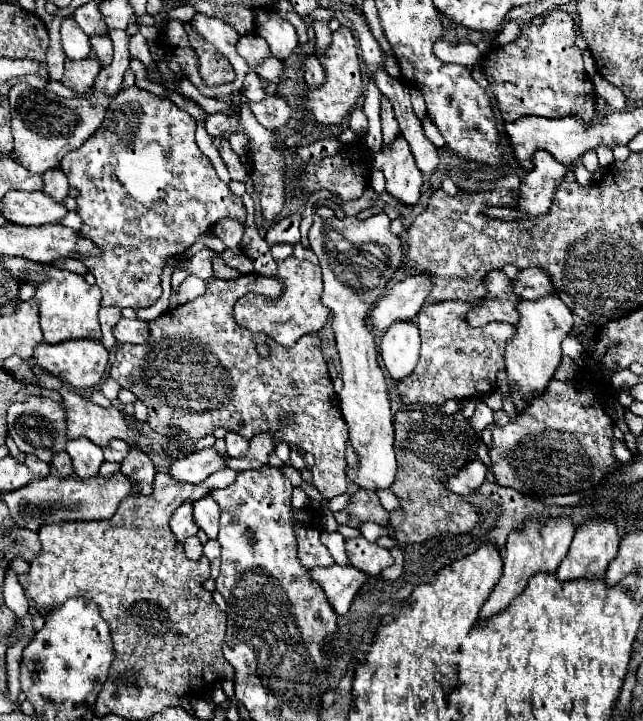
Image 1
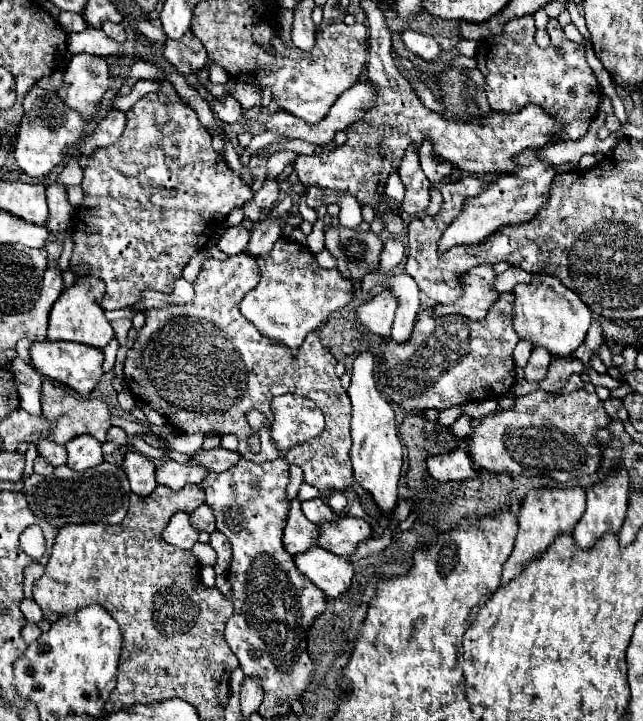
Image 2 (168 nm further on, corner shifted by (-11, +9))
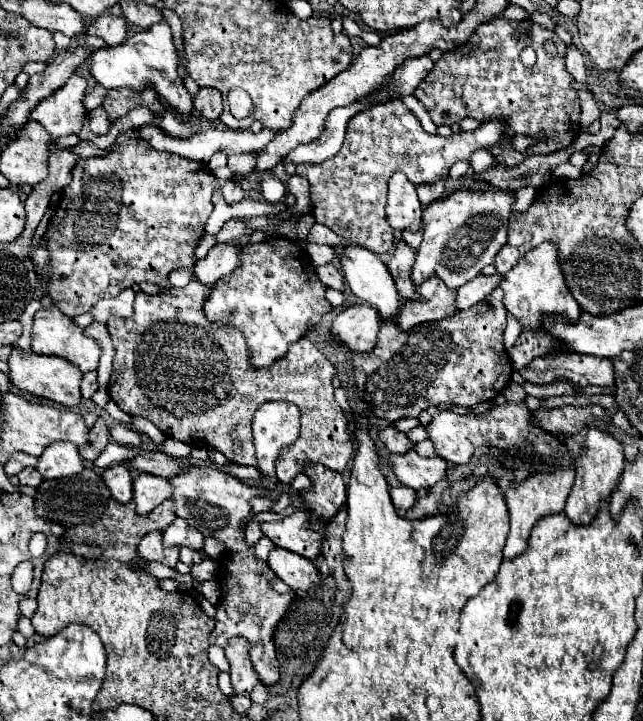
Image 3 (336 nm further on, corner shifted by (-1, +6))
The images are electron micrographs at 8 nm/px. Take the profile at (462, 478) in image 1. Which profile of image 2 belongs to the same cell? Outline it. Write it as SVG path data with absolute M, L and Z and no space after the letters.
M461 448L447 456L431 456L427 460L427 470L439 482L477 478L477 468L473 468L471 456Z

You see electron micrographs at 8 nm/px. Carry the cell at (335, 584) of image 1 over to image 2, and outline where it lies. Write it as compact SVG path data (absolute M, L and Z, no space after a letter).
M311 548L311 552L295 556L295 564L329 598L337 598L349 592L355 568L347 558L335 556L323 548Z

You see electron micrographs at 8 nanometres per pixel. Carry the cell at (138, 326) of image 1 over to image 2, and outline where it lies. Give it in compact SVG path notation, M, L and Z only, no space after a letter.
M115 320L115 322L111 322L111 326L113 326L113 330L115 330L115 338L117 338L121 344L125 344L123 338L125 338L127 332L131 330L131 320Z

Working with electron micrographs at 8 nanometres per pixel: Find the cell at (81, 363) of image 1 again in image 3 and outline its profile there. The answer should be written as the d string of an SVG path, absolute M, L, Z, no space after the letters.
M13 349L9 355L9 379L11 383L31 395L43 397L43 399L51 399L63 407L75 407L81 401L81 393L79 393L79 385L81 385L81 371L77 371L77 367L73 367L71 363L65 363L65 359L57 359L57 357L45 357L45 355L37 355L31 351L21 351L21 349Z

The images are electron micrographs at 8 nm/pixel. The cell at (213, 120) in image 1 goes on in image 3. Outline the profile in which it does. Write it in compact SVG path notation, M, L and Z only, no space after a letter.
M201 87L193 101L195 101L195 111L201 113L205 119L215 121L223 111L221 93L215 87Z

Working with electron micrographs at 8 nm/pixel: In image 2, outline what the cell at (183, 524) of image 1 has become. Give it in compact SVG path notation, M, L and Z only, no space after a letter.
M189 512L173 514L169 526L163 530L163 540L175 544L177 548L193 548L193 544L199 540L199 530L191 528L189 518L191 518Z

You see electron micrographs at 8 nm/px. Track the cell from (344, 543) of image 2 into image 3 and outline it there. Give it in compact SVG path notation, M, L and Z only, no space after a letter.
M297 509L289 517L283 517L281 521L269 521L261 523L261 531L265 537L269 537L277 547L293 551L305 559L317 559L323 529L321 531L309 531L307 529L307 517L309 513L305 509Z

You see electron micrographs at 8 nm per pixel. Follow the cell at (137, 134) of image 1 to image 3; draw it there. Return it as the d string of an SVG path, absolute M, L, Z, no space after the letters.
M137 129L119 133L111 155L105 159L79 159L71 171L73 179L63 189L51 223L43 235L49 249L49 289L53 303L63 315L75 317L89 313L99 299L119 295L133 283L167 281L171 271L193 267L195 247L205 231L205 223L213 211L211 195L221 191L227 203L245 199L239 183L217 179L207 165L181 159L173 153L153 151L145 141L137 139Z

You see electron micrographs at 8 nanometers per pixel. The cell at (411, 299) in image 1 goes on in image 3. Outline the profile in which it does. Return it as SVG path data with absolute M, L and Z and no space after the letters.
M369 305L345 307L331 325L331 337L355 353L371 353L379 331L379 313Z

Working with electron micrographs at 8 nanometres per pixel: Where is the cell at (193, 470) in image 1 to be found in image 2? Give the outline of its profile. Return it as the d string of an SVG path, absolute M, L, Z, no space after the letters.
M165 460L165 464L161 464L161 468L157 468L157 482L165 484L173 490L181 490L185 484L193 482L199 484L201 480L205 480L207 476L207 468L203 468L201 464L195 462L175 462L175 460Z

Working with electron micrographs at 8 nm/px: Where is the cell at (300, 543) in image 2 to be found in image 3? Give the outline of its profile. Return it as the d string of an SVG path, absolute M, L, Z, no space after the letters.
M261 537L259 543L255 545L255 559L261 559L261 561L267 561L267 555L269 551L273 549L273 543L269 543L269 539Z

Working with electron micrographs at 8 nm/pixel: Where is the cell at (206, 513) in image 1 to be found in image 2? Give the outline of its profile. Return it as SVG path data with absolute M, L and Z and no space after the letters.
M201 504L199 508L193 510L191 514L191 524L197 530L207 530L207 532L215 532L215 516L213 516L213 508L207 504Z

